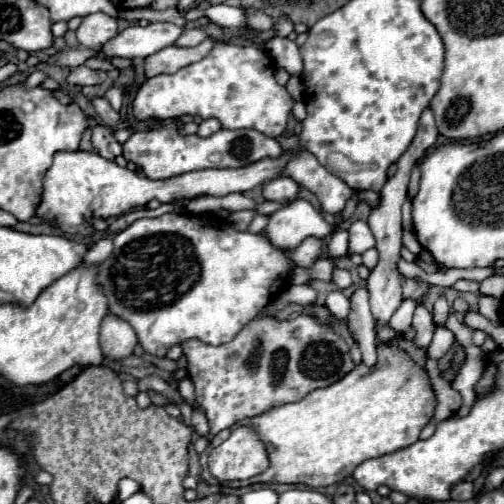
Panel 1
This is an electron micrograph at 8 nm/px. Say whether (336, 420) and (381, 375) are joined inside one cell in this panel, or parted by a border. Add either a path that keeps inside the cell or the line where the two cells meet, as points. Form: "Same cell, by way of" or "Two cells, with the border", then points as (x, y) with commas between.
Same cell, by way of (357, 400)

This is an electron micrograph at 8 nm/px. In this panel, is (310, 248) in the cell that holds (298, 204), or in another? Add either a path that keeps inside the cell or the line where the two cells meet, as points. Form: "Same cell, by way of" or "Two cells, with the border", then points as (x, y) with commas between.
Two cells, with the border (283, 250), (297, 247), (297, 245), (300, 245), (305, 239), (308, 239), (312, 236), (324, 238), (326, 240)

